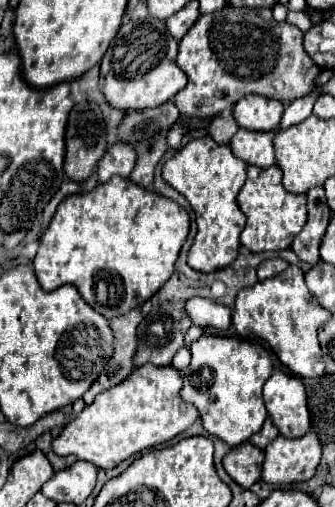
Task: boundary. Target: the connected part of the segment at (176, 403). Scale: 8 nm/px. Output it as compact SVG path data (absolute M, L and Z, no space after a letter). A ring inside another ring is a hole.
M146 364L146 366L134 368L132 376L128 376L128 380L124 380L124 384L118 384L116 388L102 392L72 422L68 422L64 426L64 430L52 440L54 454L58 454L58 456L74 454L78 460L86 460L86 462L92 462L96 468L110 470L110 468L118 466L122 460L134 456L136 452L142 452L146 448L172 440L174 436L178 436L180 432L190 428L194 424L194 420L198 418L198 410L180 398L180 388L182 388L182 376L172 366L158 368L158 366Z

